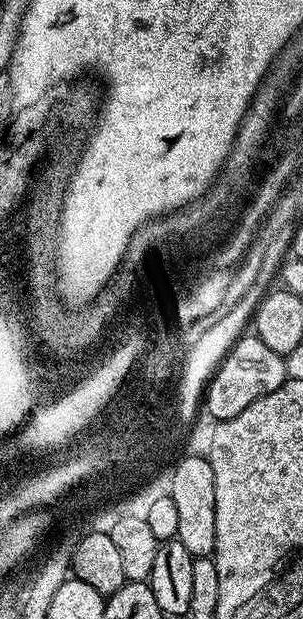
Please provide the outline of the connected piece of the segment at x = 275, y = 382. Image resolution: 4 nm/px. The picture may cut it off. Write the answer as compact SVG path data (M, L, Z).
M246 332L237 339L237 343L229 349L228 356L221 362L221 367L213 373L213 379L209 381L209 386L205 389L203 409L215 416L219 422L226 422L239 416L239 412L243 412L243 408L251 408L251 404L255 404L255 400L267 396L267 392L278 390L284 384L286 377L284 357L271 352L271 348L267 348L267 344L263 344L263 340L259 340L256 333Z

